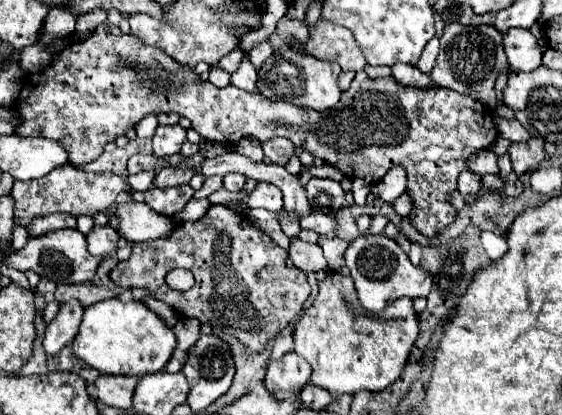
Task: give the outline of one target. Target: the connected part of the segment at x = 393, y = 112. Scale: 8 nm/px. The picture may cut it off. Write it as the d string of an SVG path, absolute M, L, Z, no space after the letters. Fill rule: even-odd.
M101 23L85 41L67 45L41 73L33 73L25 79L17 101L19 125L17 135L23 137L47 137L55 139L67 149L71 165L83 165L95 161L103 147L117 137L123 137L145 115L153 113L177 113L191 121L191 129L201 135L203 141L215 141L233 145L242 137L255 137L261 143L273 137L287 137L295 145L307 149L327 165L339 169L345 177L357 177L365 183L377 183L391 165L407 165L407 195L413 201L409 213L411 225L425 237L439 235L455 221L457 209L447 201L447 195L457 189L457 177L467 167L467 157L475 151L487 149L497 139L493 113L483 103L455 93L451 89L419 89L395 83L393 77L369 79L365 71L359 71L347 91L341 93L339 103L325 113L289 105L285 101L265 99L261 93L247 93L233 85L217 89L209 81L201 81L191 67L183 67L169 55L155 47L147 47L133 35L123 35L119 27Z

